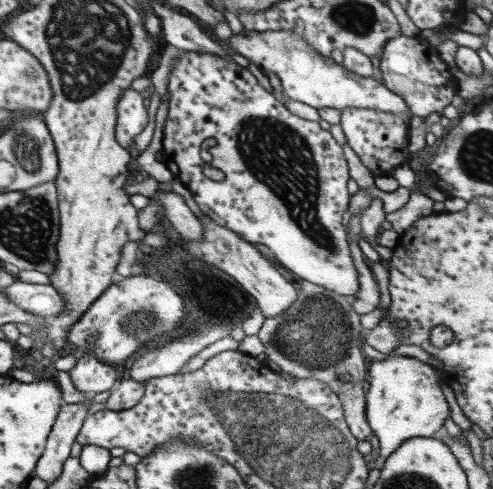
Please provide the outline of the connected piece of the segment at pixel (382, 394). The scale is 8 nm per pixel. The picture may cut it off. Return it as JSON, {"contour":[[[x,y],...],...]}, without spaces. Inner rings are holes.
{"contour":[[[391,354],[385,360],[372,361],[368,368],[370,375],[370,388],[366,393],[366,418],[373,430],[373,434],[378,436],[380,456],[386,458],[398,445],[414,437],[431,437],[442,428],[447,418],[450,418],[450,405],[442,393],[440,382],[442,381],[441,370],[431,367],[414,357]]]}

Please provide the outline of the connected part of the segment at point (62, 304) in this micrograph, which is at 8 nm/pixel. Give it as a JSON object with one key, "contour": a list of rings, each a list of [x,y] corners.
{"contour":[[[16,280],[2,290],[16,306],[38,316],[58,316],[67,310],[65,298],[48,283],[32,284]]]}

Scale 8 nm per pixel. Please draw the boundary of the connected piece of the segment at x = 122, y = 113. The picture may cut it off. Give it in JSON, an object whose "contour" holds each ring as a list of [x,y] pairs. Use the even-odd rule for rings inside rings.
{"contour":[[[132,88],[123,90],[118,105],[116,105],[116,140],[127,150],[128,146],[135,148],[134,137],[138,136],[148,126],[148,112],[144,107],[143,98],[140,93]]]}

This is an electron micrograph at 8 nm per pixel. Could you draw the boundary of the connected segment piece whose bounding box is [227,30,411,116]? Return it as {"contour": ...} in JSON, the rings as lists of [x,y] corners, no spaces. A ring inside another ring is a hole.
{"contour":[[[244,30],[242,34],[230,36],[227,42],[236,54],[243,55],[249,62],[274,73],[280,79],[288,98],[312,108],[334,108],[342,111],[348,107],[356,107],[404,116],[411,115],[410,109],[404,104],[405,100],[399,94],[392,92],[382,81],[357,75],[343,65],[337,64],[332,57],[316,54],[296,32],[268,30],[258,34]]]}

